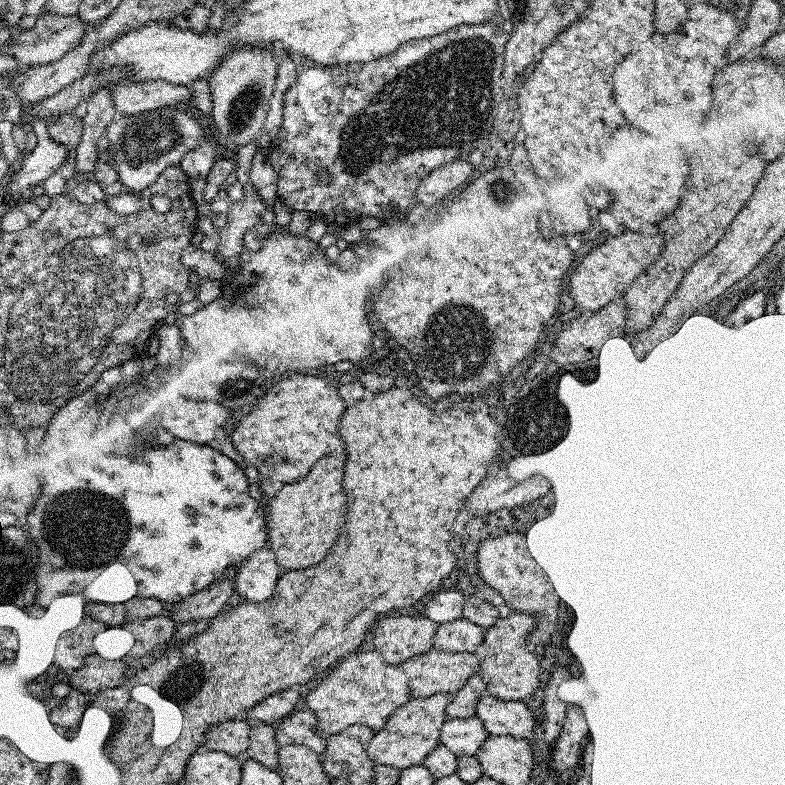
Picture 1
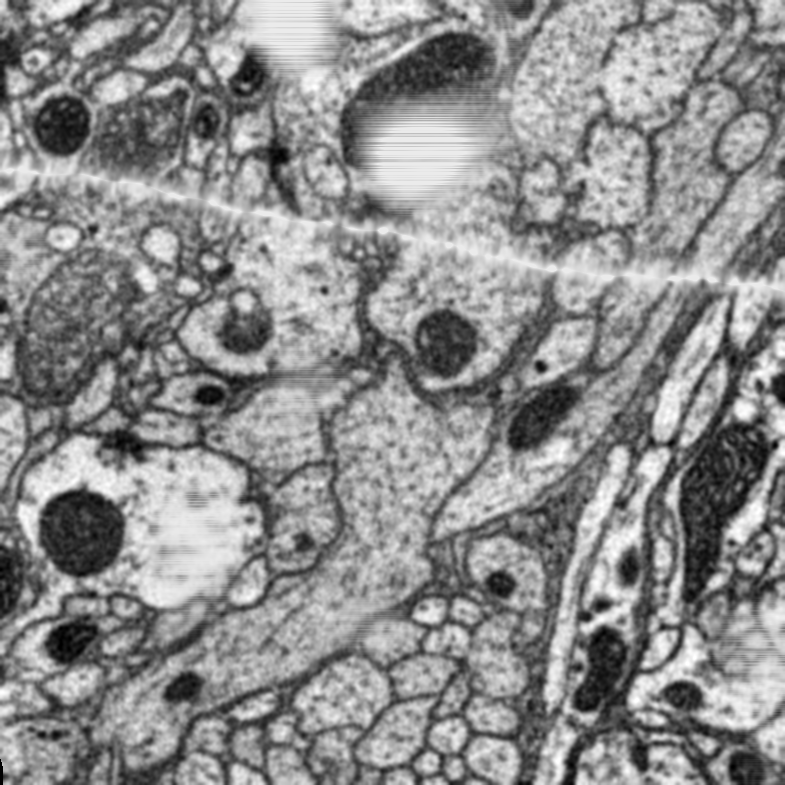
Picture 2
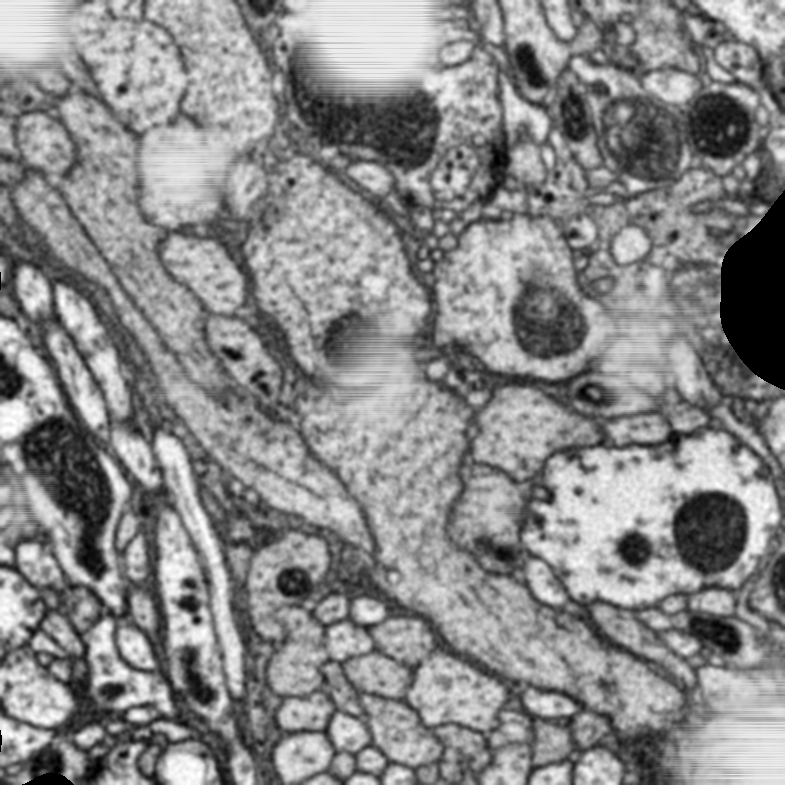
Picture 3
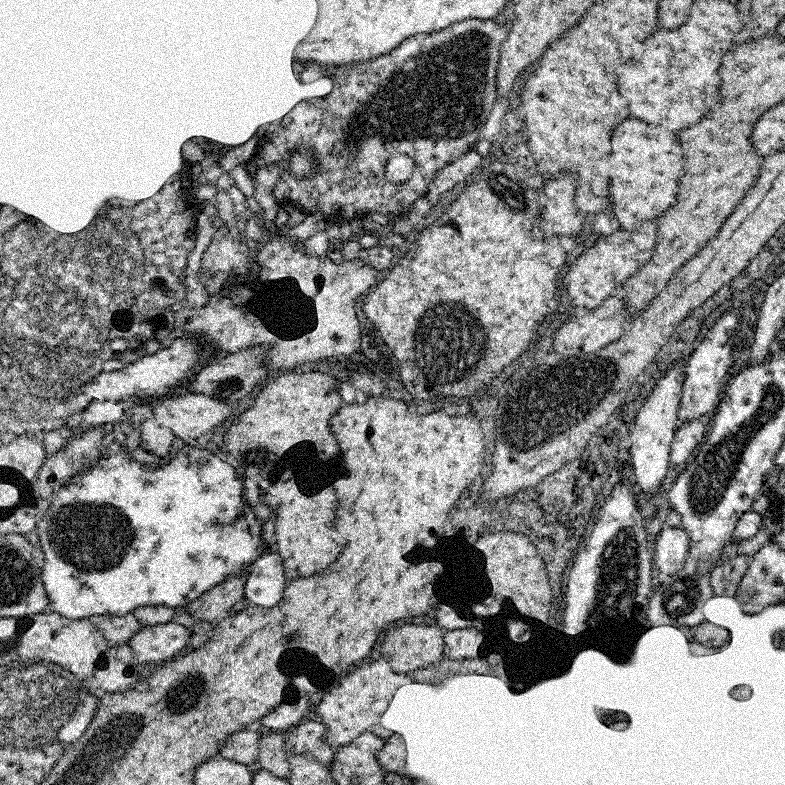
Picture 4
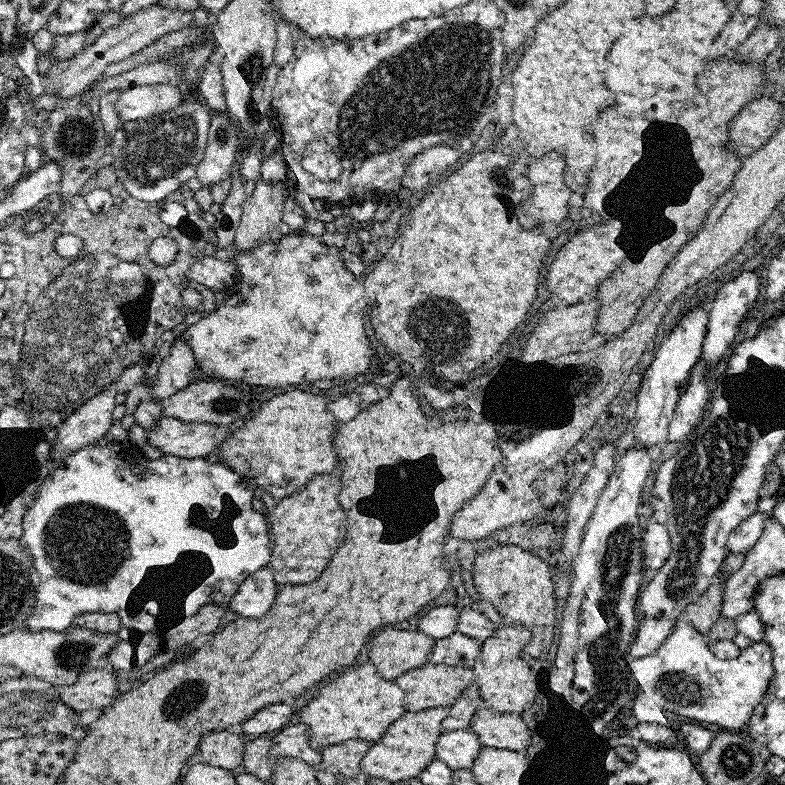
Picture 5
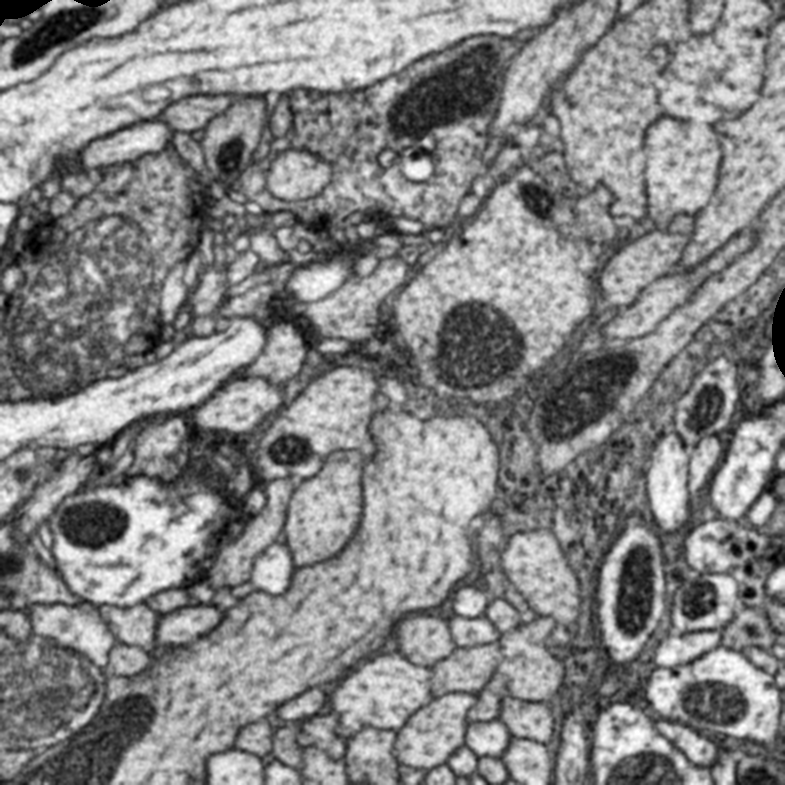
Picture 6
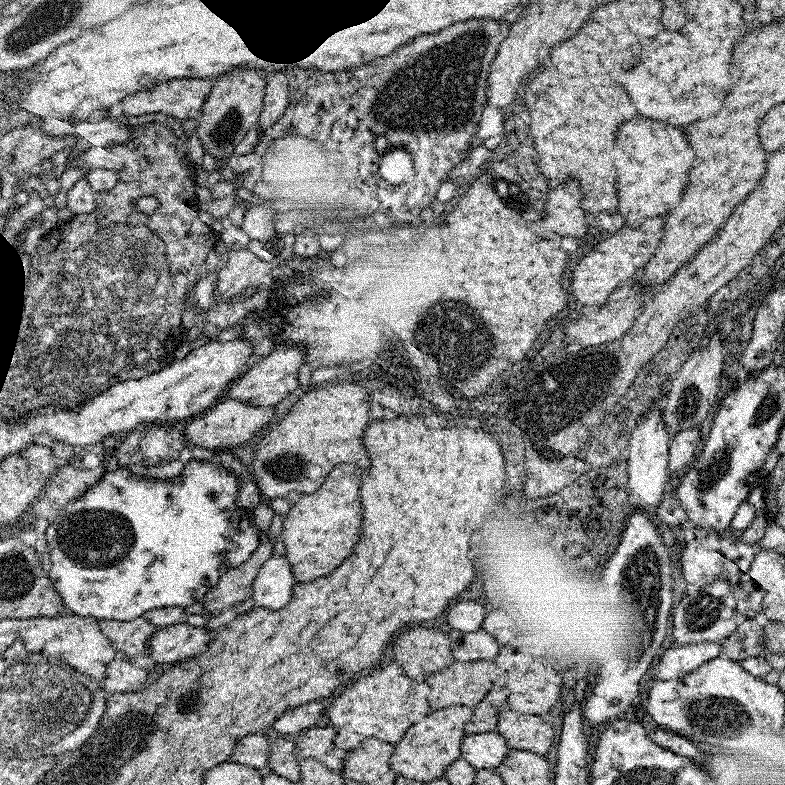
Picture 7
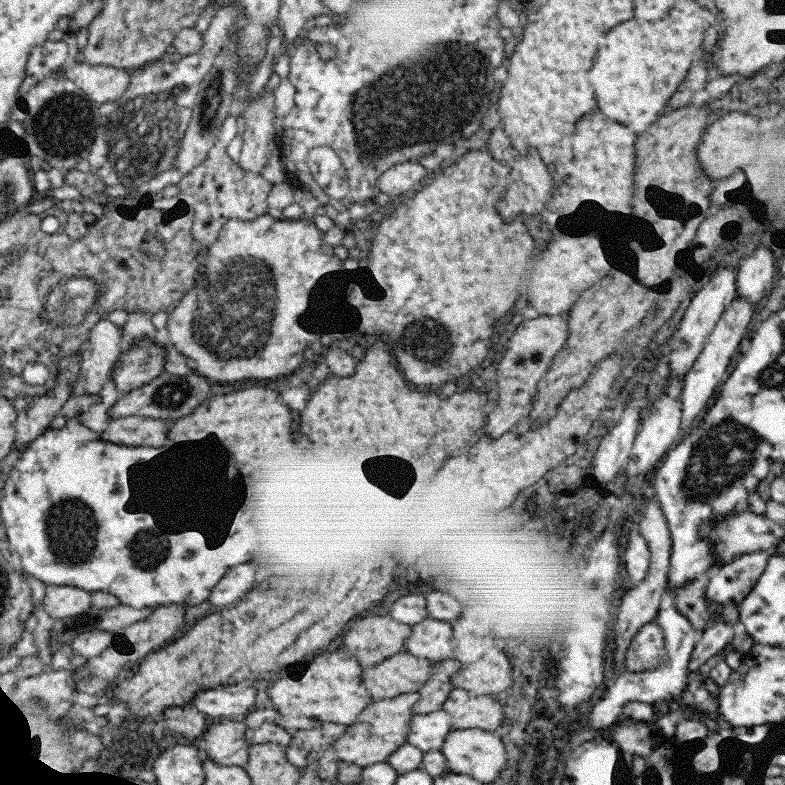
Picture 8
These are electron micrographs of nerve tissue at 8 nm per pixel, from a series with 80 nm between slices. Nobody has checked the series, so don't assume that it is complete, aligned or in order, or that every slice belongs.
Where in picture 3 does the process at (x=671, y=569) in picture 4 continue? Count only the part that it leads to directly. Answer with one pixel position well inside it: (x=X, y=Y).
(x=137, y=556)

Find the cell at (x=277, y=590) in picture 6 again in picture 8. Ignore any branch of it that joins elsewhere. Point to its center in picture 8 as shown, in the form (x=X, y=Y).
(x=241, y=580)

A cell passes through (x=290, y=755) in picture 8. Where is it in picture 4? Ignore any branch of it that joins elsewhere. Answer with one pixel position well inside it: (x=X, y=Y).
(x=356, y=768)

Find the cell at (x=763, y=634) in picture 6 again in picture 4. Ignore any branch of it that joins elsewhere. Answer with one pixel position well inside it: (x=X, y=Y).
(x=715, y=632)

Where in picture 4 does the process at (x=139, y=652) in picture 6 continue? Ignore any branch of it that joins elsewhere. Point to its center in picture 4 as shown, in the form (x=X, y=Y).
(x=111, y=676)

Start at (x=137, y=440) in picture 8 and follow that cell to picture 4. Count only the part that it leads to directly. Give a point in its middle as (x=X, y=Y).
(x=187, y=415)

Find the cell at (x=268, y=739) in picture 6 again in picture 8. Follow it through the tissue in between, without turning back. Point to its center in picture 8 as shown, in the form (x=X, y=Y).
(x=189, y=722)

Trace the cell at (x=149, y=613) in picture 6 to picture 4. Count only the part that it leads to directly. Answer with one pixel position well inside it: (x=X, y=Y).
(x=119, y=630)

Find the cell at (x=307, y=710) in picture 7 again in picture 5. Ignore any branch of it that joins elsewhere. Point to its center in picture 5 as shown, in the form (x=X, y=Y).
(x=274, y=718)

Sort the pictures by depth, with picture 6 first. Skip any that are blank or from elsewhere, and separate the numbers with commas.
6, 7, 4, 1, 5, 2, 3, 8

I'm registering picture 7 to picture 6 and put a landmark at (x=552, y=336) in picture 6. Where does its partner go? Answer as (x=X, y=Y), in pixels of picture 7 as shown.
(x=532, y=336)

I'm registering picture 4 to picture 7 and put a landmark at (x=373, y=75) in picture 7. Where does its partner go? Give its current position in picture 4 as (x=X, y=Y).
(x=376, y=77)

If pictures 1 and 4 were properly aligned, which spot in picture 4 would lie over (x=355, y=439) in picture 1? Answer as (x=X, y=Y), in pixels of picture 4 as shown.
(x=340, y=437)

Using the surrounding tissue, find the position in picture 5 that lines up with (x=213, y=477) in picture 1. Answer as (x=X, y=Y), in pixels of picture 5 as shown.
(x=215, y=492)

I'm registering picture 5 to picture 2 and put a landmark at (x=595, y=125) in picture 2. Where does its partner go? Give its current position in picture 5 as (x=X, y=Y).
(x=593, y=114)

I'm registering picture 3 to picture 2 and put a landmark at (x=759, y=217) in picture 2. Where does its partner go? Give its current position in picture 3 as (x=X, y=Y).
(x=19, y=218)

